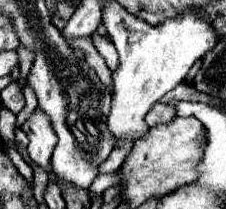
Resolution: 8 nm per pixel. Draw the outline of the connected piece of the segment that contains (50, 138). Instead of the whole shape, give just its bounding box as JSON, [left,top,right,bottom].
[22,109,56,169]

